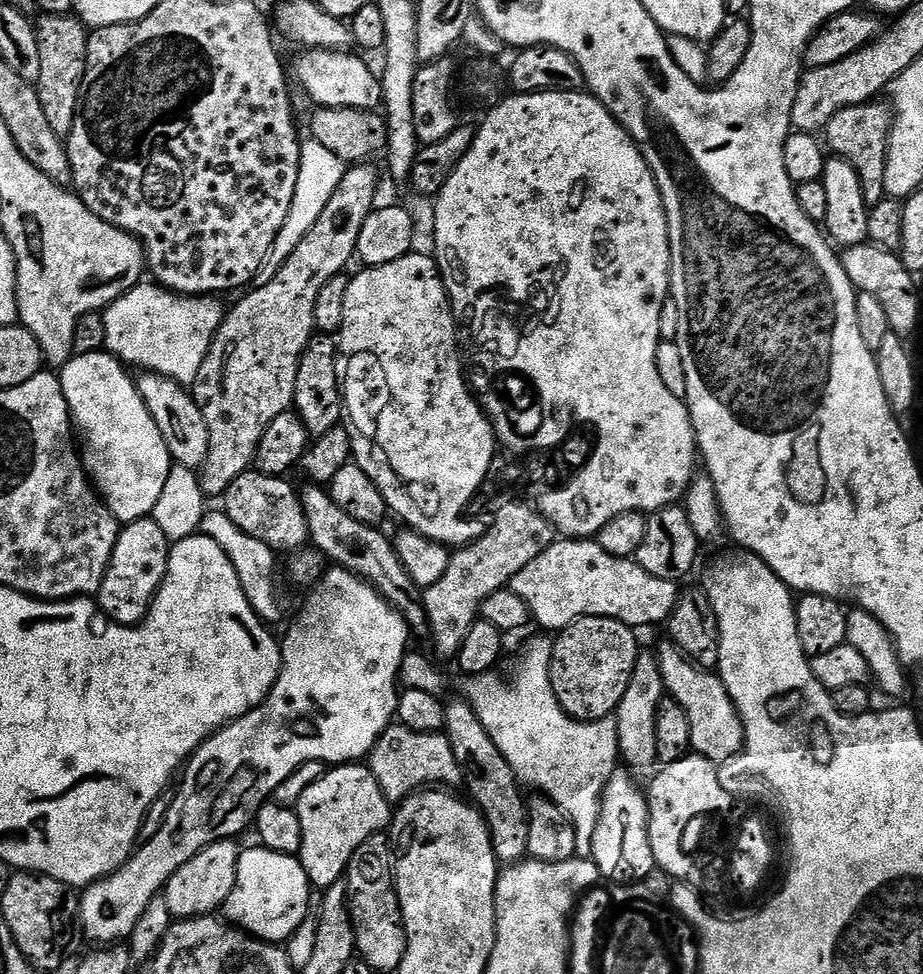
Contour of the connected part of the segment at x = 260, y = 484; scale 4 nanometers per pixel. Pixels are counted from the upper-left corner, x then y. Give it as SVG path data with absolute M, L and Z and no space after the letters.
M249 470L238 474L238 478L234 478L234 482L230 482L230 486L222 497L222 511L246 534L250 534L250 538L258 538L258 542L266 542L266 546L270 546L273 552L277 554L295 554L309 543L308 527L306 526L306 514L302 514L302 502L300 501L299 491L288 485L289 481L282 476L267 476L255 470Z

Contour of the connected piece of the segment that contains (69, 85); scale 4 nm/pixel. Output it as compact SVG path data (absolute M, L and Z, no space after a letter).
M41 15L36 24L38 38L38 55L42 58L42 67L38 69L36 93L38 102L42 102L42 110L54 134L66 138L70 130L74 130L74 114L78 114L78 98L84 75L88 69L89 29L83 20L75 15L50 16Z

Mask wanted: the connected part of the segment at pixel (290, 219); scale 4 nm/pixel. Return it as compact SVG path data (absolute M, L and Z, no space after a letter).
M311 138L305 139L300 146L300 165L298 166L298 186L294 186L294 202L290 202L290 214L286 214L286 222L282 222L282 230L278 230L278 238L274 238L274 246L266 258L266 262L260 268L260 276L267 278L278 274L282 266L298 250L298 242L310 234L314 222L326 210L326 202L330 202L334 190L338 190L338 182L342 182L346 171L346 165L338 154L326 150L322 142Z

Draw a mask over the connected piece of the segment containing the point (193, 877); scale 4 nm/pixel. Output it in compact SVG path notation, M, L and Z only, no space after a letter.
M219 840L206 846L186 866L182 866L165 884L163 898L170 906L170 914L176 920L193 920L199 916L211 916L219 913L234 888L238 877L238 862L241 849L236 848L237 841Z

